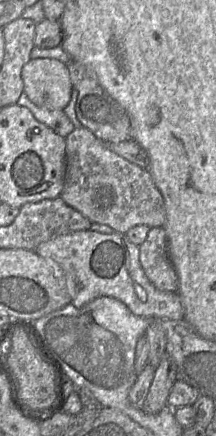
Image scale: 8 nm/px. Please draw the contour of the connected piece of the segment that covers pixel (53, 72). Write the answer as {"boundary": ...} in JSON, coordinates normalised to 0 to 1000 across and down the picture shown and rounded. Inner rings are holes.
{"boundary":[[[259,135],[134,138],[102,156],[106,211],[176,245],[292,252],[329,227],[333,190],[306,144]]]}

